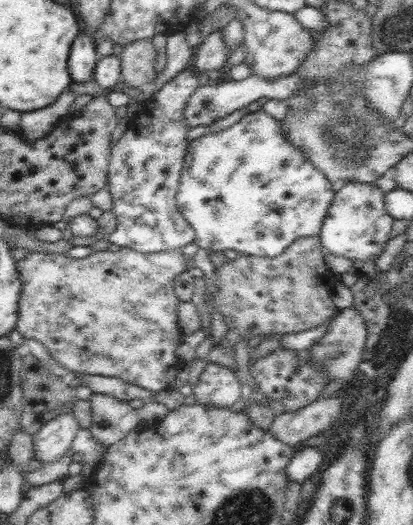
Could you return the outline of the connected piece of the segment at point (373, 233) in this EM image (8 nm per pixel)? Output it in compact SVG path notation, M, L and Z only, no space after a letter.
M345 182L337 187L332 205L326 214L319 238L327 253L348 259L366 261L384 253L394 218L386 211L384 192L376 184Z

